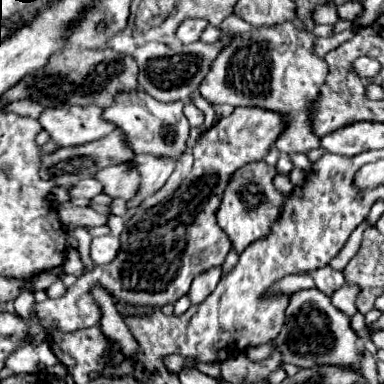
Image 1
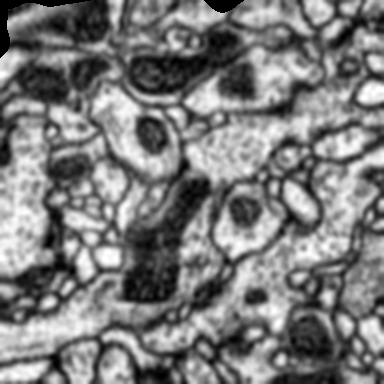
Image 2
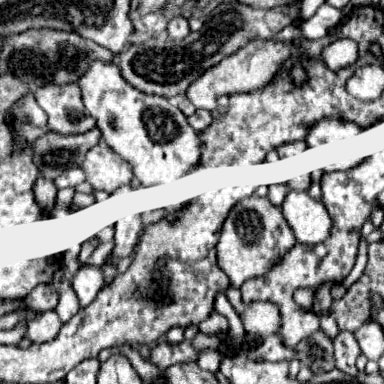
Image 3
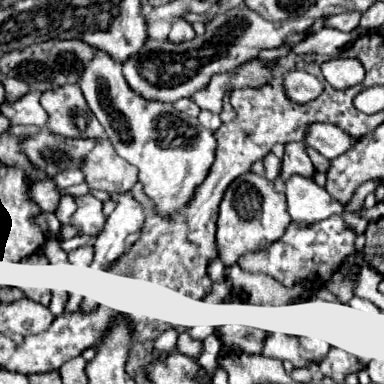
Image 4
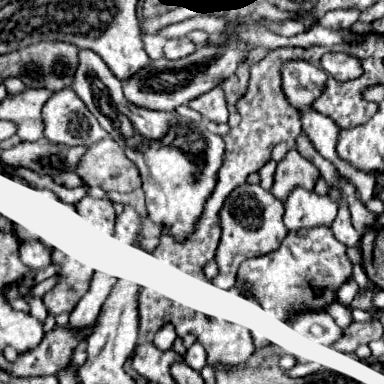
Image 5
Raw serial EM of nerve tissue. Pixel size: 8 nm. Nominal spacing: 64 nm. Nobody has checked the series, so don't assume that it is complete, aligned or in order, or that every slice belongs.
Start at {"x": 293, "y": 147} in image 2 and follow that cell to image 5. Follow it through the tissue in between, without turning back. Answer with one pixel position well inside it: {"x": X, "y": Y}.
{"x": 293, "y": 171}

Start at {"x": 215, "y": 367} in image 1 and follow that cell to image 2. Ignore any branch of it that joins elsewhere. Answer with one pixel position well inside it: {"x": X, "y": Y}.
{"x": 203, "y": 346}

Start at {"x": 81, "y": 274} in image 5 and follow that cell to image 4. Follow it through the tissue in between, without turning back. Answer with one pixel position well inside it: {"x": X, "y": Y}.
{"x": 89, "y": 217}

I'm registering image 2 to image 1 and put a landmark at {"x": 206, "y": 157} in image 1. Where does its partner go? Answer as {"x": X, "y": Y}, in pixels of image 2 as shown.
{"x": 193, "y": 163}

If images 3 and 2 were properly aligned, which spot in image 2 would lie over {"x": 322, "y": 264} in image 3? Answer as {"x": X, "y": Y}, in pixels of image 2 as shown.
{"x": 318, "y": 255}

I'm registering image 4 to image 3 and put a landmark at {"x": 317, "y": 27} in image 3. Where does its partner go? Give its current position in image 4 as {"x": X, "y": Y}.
{"x": 325, "y": 45}

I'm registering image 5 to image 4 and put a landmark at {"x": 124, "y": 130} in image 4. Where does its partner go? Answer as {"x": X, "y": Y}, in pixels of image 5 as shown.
{"x": 126, "y": 129}

